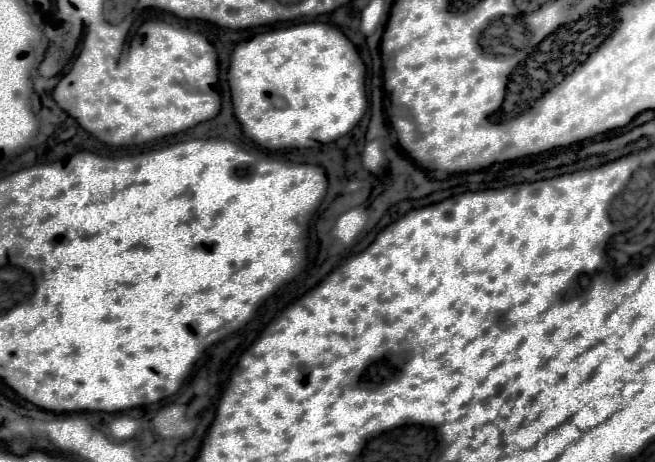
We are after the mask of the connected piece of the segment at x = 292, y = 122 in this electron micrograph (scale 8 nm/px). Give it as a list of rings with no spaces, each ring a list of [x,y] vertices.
[[[307,22],[291,28],[261,32],[245,42],[239,42],[231,54],[227,82],[231,88],[233,114],[241,124],[243,134],[265,150],[316,148],[335,142],[351,132],[367,110],[365,66],[355,46],[339,28],[331,24]]]

